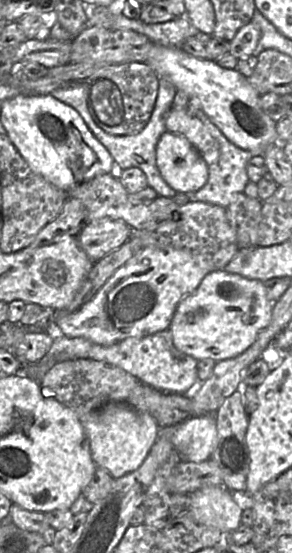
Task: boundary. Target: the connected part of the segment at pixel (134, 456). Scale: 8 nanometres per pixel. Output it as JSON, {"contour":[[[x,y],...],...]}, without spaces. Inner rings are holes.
{"contour":[[[107,403],[80,418],[96,466],[105,469],[114,479],[137,470],[156,442],[160,427],[147,412],[139,412],[124,403]]]}

